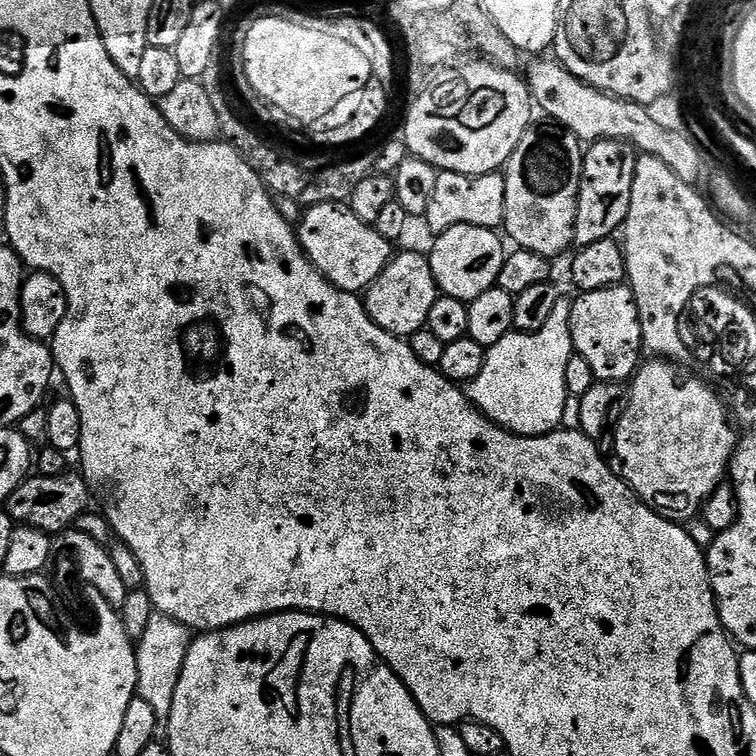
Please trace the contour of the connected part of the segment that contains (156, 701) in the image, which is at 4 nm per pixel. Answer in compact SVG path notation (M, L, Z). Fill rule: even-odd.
M155 612L146 625L146 631L140 640L135 641L136 650L136 695L147 702L158 718L156 740L167 741L170 726L170 710L174 706L174 690L182 674L182 662L186 662L188 648L194 639L193 633L182 622L170 618L161 612Z

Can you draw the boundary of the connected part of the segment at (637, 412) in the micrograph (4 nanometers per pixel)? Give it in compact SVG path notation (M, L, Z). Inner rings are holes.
M659 358L649 359L637 368L636 375L630 381L626 407L619 413L620 421L619 416L615 421L614 467L643 504L649 504L657 512L666 514L669 520L687 522L701 515L704 501L708 500L710 494L714 494L716 488L721 487L723 480L720 479L729 475L738 432L717 389L712 386L707 388L702 381L692 376L683 376L680 372L683 371L677 365Z

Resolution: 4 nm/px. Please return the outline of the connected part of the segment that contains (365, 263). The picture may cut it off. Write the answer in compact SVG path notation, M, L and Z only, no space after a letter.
M322 202L309 207L298 223L300 244L309 262L343 292L363 293L386 270L393 258L393 241L382 238L375 226L362 222L351 203Z

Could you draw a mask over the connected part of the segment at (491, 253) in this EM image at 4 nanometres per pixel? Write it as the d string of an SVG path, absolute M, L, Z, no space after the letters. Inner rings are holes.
M450 226L450 230L439 233L433 239L436 241L432 244L432 252L429 251L427 253L432 273L436 279L437 289L450 298L471 302L474 298L482 298L482 294L486 294L486 290L497 287L506 257L506 249L504 250L505 241L502 236L502 241L500 241L499 235L501 236L499 231L483 228L482 226Z

